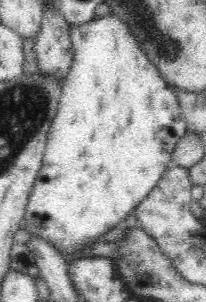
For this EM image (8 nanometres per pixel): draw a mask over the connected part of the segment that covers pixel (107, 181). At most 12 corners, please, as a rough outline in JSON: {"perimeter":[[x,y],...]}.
{"perimeter":[[127,24],[74,60],[25,230],[65,263],[147,198],[186,132]]}

